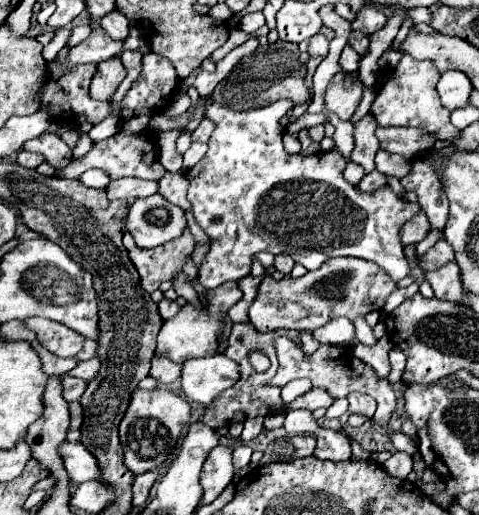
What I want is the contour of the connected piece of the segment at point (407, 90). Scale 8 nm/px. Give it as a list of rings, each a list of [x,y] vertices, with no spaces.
[[[402,56],[394,70],[386,72],[386,80],[378,90],[372,104],[372,114],[380,126],[416,126],[432,132],[438,140],[454,140],[458,130],[450,124],[450,110],[446,110],[436,94],[436,78],[440,72],[432,62],[416,62],[414,58]]]

